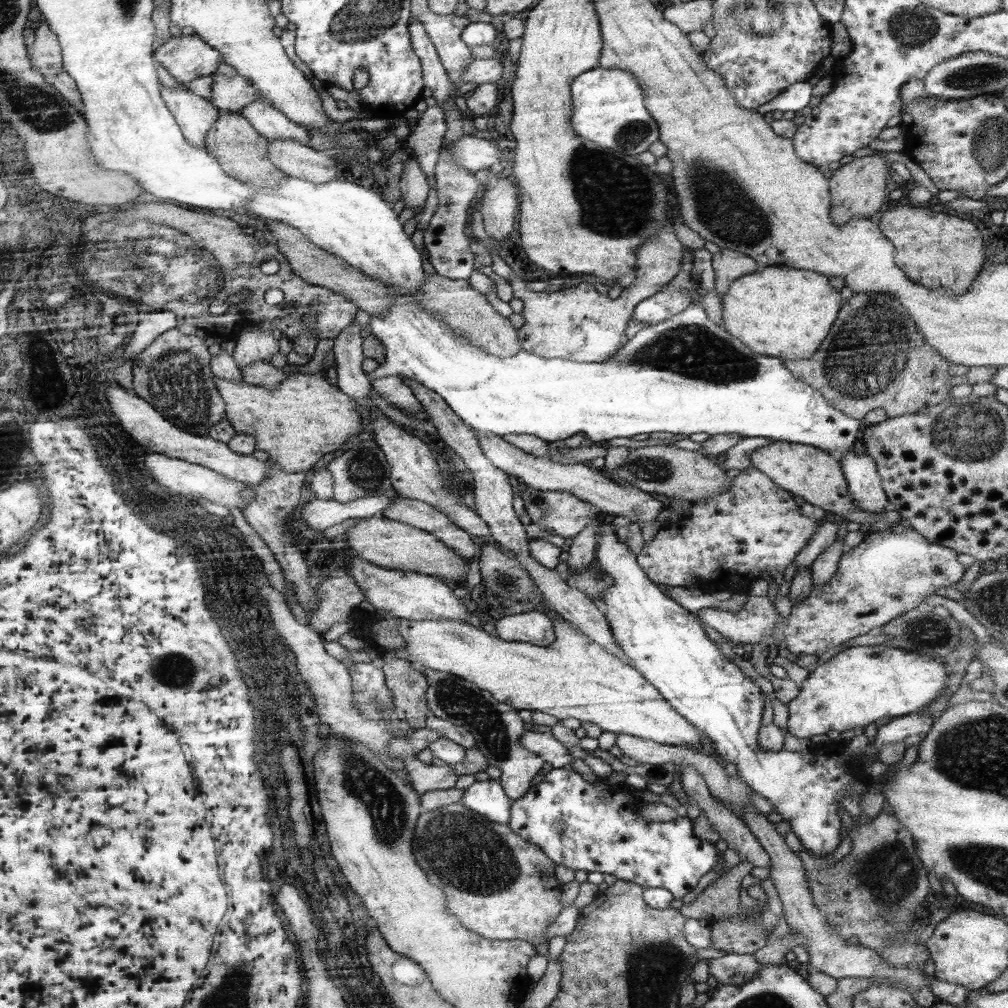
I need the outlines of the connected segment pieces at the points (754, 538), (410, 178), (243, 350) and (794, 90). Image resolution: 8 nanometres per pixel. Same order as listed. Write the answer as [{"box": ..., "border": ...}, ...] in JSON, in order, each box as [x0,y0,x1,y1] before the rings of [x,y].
[{"box":[638,465,825,593],"border":[[[750,465],[733,479],[727,492],[692,501],[689,513],[676,523],[669,521],[662,526],[648,545],[640,547],[638,563],[654,583],[668,587],[696,587],[706,589],[709,593],[718,590],[738,592],[740,588],[748,589],[754,579],[761,578],[764,570],[770,574],[774,570],[783,572],[824,521],[825,518],[802,518],[790,491],[785,491],[770,476]]]},{"box":[399,156,430,208],"border":[[[411,156],[403,163],[400,176],[399,189],[401,190],[404,206],[411,206],[412,208],[424,206],[430,188],[426,174],[424,174],[420,164],[418,164],[418,160]]]},{"box":[233,326,278,368],"border":[[[257,326],[243,328],[241,336],[236,340],[233,359],[238,368],[255,364],[256,360],[270,360],[278,352],[278,340],[272,332],[264,332]]]},{"box":[755,81,812,112],"border":[[[809,81],[795,82],[788,86],[788,88],[759,106],[755,108],[758,112],[773,112],[780,110],[780,112],[799,112],[808,106],[810,100],[812,100],[812,86]]]}]

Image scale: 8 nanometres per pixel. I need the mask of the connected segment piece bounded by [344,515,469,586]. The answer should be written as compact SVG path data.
M384 516L359 519L360 521L344 534L348 535L348 546L350 543L350 547L360 558L386 570L419 572L449 581L455 586L465 583L469 570L467 560L432 533Z

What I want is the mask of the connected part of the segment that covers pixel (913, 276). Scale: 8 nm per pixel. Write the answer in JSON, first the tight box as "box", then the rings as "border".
{"box":[878,205,987,295],"border":[[[927,205],[920,208],[897,206],[878,216],[878,227],[895,245],[895,262],[914,283],[928,291],[942,287],[954,295],[962,295],[972,287],[987,260],[982,233],[970,220],[940,214],[936,210]]]}

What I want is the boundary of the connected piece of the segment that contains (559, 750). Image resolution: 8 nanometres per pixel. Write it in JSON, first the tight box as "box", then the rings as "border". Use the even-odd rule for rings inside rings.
{"box":[519,730,574,768],"border":[[[525,730],[519,736],[520,744],[531,753],[540,756],[545,763],[552,764],[553,768],[571,766],[574,758],[550,731]]]}

